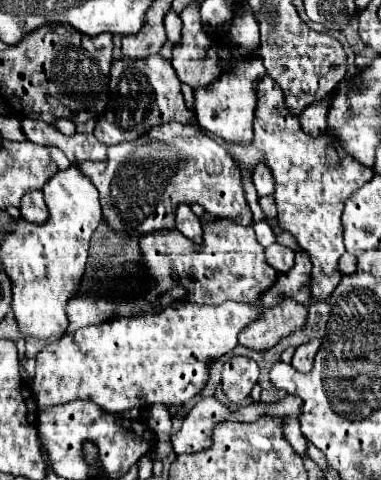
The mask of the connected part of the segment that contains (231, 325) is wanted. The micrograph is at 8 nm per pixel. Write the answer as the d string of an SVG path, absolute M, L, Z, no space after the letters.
M298 252L292 270L278 274L270 290L260 294L254 304L222 302L218 306L204 306L184 302L164 308L158 314L120 316L98 326L80 328L74 336L64 334L58 342L44 346L36 356L36 374L32 378L36 402L40 406L56 406L72 400L90 400L112 414L144 408L154 402L166 406L186 404L208 382L206 362L230 352L238 344L238 334L256 322L262 312L282 300L310 306L310 272L312 262L308 254Z

